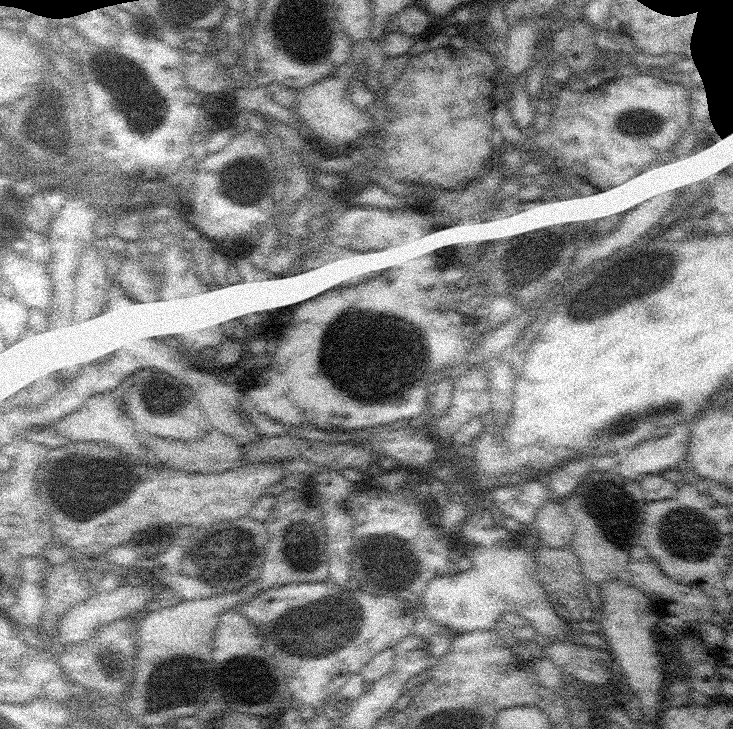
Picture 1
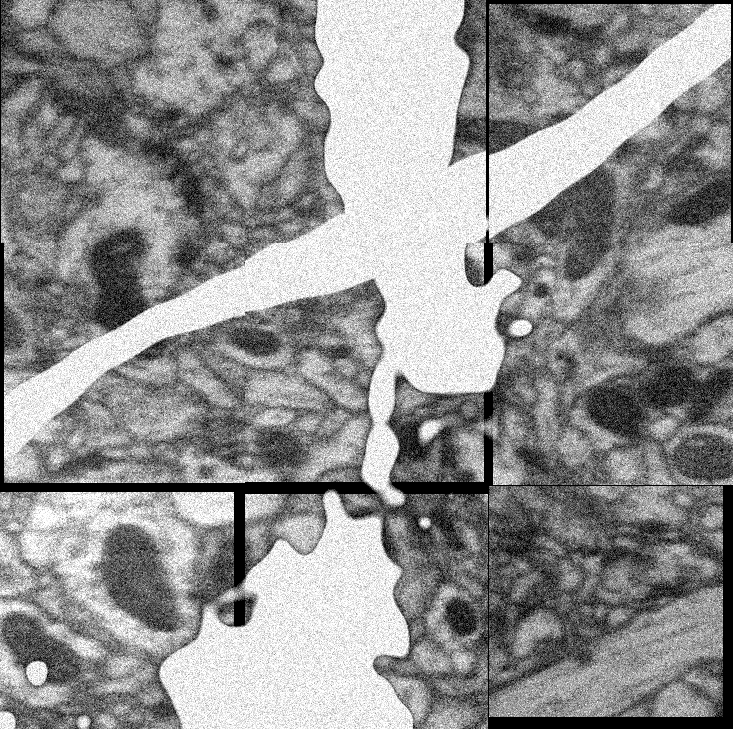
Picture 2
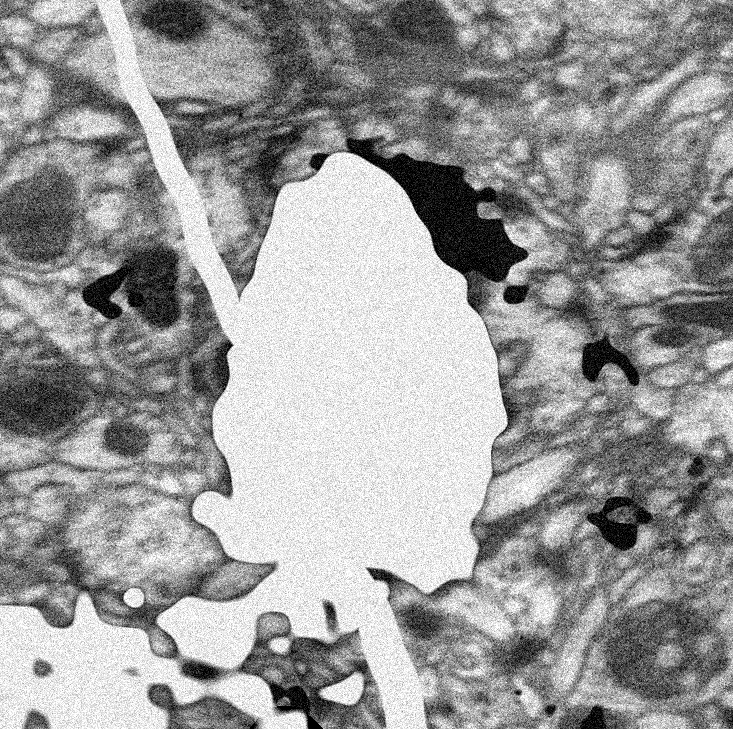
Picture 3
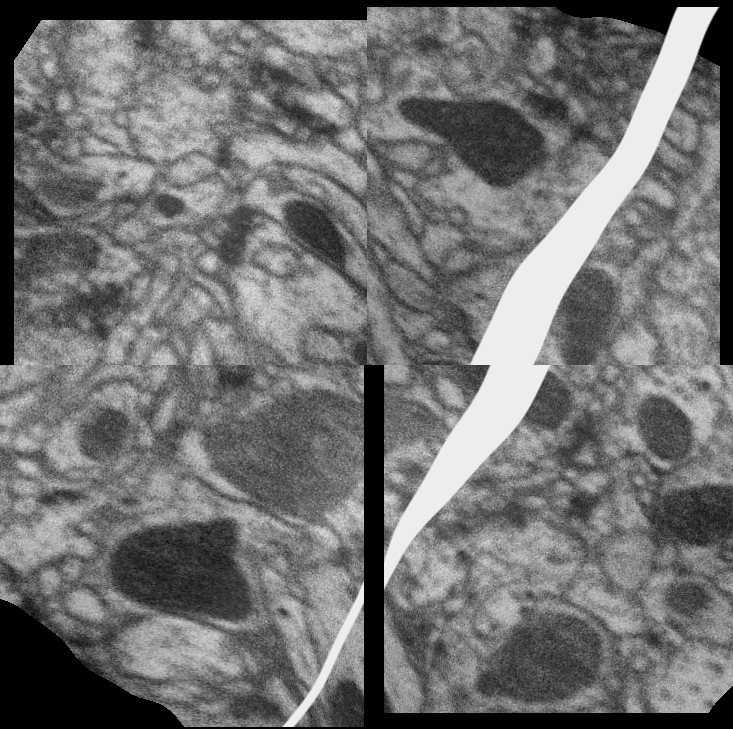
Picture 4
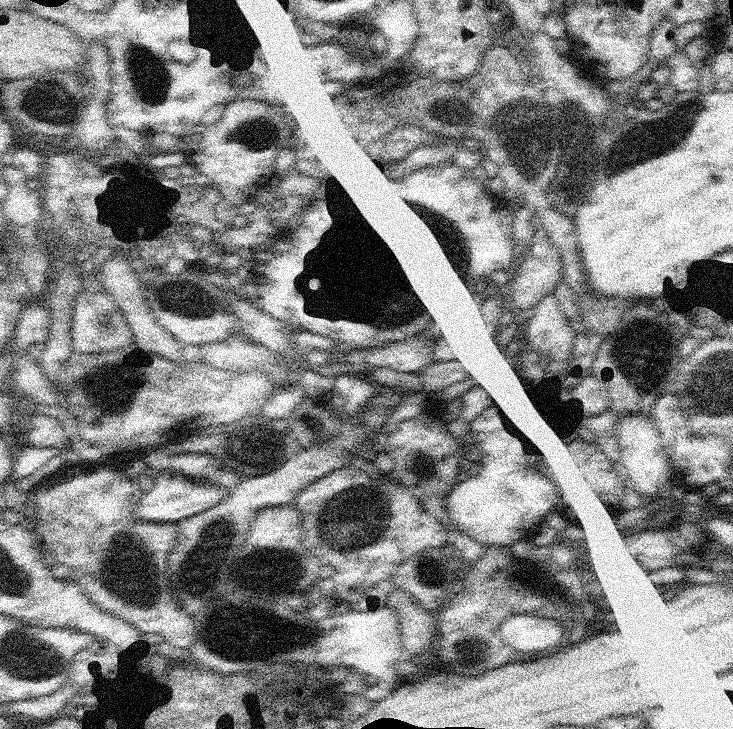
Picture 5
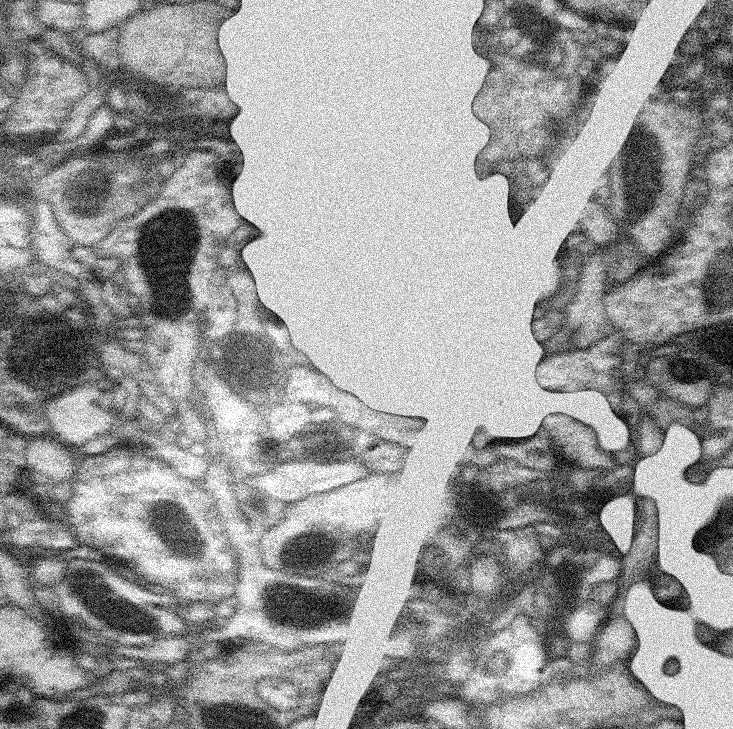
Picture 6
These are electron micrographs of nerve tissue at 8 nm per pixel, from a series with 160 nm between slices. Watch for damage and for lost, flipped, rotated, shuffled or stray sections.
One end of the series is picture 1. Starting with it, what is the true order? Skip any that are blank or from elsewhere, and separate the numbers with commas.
1, 5, 2, 6, 3, 4

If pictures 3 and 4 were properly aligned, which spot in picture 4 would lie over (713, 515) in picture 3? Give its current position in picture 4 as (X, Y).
(240, 26)

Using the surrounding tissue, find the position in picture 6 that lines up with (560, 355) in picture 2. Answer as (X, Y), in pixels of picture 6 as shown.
(629, 329)

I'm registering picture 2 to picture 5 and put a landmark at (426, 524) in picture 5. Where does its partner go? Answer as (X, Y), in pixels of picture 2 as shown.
(442, 567)

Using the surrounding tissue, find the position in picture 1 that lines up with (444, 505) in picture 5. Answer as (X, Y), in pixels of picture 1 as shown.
(413, 602)

